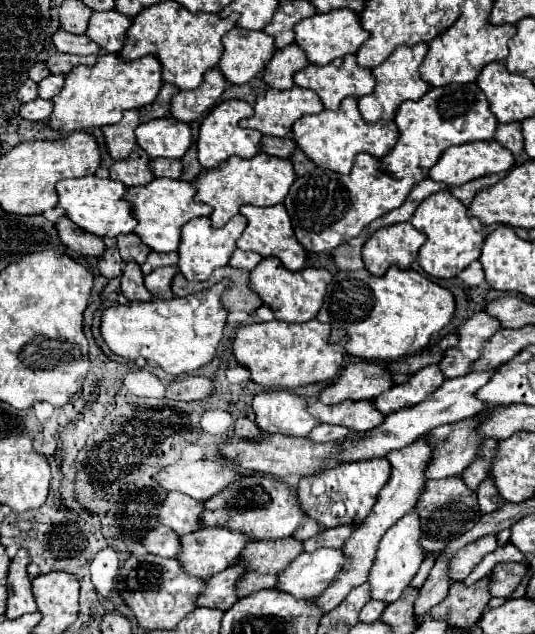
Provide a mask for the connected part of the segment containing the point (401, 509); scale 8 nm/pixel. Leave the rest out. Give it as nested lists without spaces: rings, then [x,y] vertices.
[[[417,438],[413,444],[401,448],[401,450],[393,450],[385,456],[391,462],[391,476],[385,484],[385,490],[379,492],[377,502],[373,506],[373,510],[369,512],[369,518],[365,518],[365,522],[361,522],[353,534],[345,540],[343,544],[343,554],[347,558],[347,562],[343,564],[341,572],[337,574],[337,578],[333,578],[333,582],[315,598],[315,604],[327,614],[333,608],[337,608],[345,596],[367,582],[367,574],[373,566],[373,558],[375,558],[375,550],[377,550],[377,542],[381,540],[381,536],[387,532],[387,528],[391,528],[399,518],[403,518],[407,512],[413,510],[413,502],[417,502],[417,494],[421,494],[421,486],[425,486],[425,466],[431,458],[431,448],[427,444],[425,438]]]

